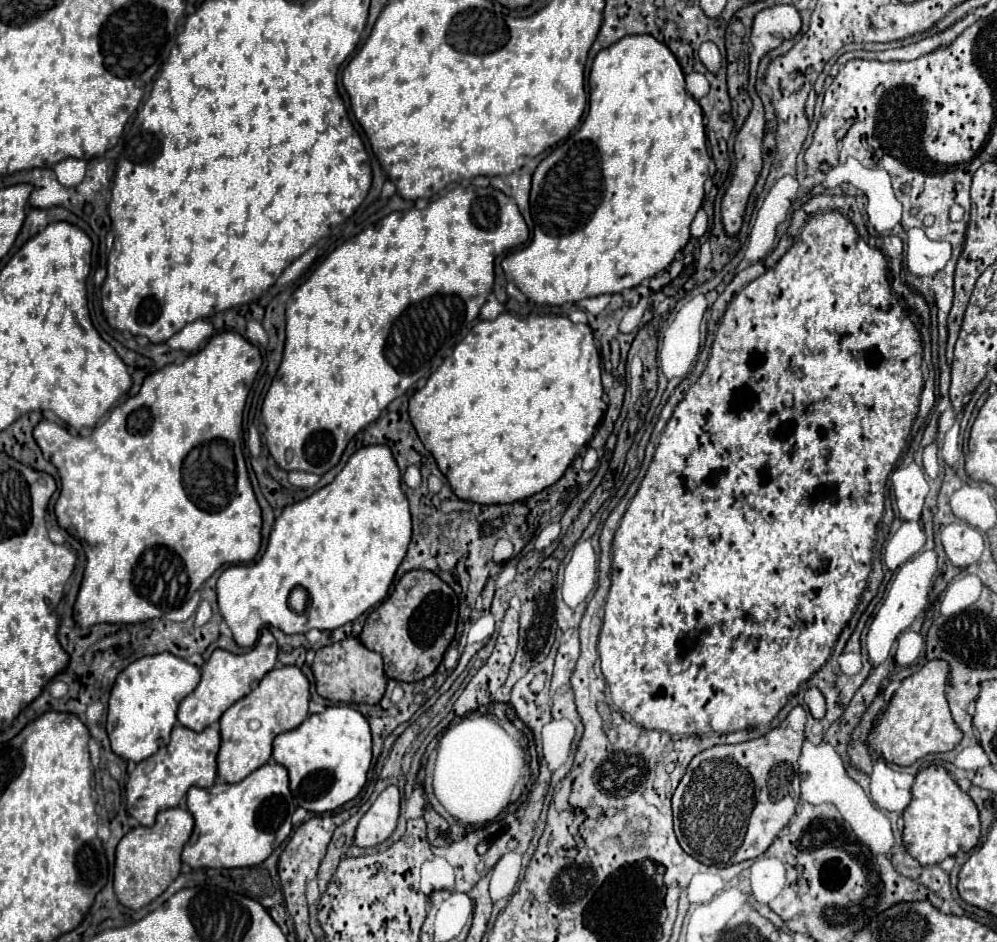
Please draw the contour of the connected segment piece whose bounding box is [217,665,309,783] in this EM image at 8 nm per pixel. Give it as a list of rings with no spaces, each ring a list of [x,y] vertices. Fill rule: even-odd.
[[[285,665],[271,669],[261,683],[235,705],[231,705],[219,719],[221,723],[221,749],[217,755],[217,775],[225,783],[243,781],[253,769],[265,765],[271,757],[271,743],[279,733],[291,731],[307,717],[309,705],[309,681],[299,667]],[[249,705],[249,707],[245,707]],[[251,721],[259,721],[257,729],[251,729]]]

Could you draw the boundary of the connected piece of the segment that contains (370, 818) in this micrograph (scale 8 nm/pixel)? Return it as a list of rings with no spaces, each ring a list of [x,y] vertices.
[[[389,785],[381,791],[371,809],[361,817],[355,831],[355,845],[373,847],[383,843],[397,827],[399,817],[399,789]]]

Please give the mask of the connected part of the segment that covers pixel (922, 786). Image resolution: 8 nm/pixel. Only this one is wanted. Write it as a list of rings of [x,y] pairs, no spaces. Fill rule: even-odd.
[[[929,765],[913,783],[913,799],[903,811],[903,843],[921,865],[937,865],[957,851],[971,851],[981,837],[979,811],[973,799],[949,777],[945,767]]]

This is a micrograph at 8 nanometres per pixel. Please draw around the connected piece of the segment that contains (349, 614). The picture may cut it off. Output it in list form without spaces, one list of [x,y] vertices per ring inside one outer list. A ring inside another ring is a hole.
[[[361,447],[349,457],[341,473],[329,485],[283,509],[283,513],[273,523],[269,543],[261,559],[251,565],[231,565],[219,575],[219,611],[229,629],[233,631],[233,639],[239,647],[255,645],[259,631],[265,625],[279,627],[285,633],[307,633],[309,629],[337,629],[349,621],[355,621],[369,607],[383,601],[410,542],[409,502],[401,489],[401,473],[389,447]],[[295,589],[301,589],[305,593],[305,603],[293,607],[291,597]]]

